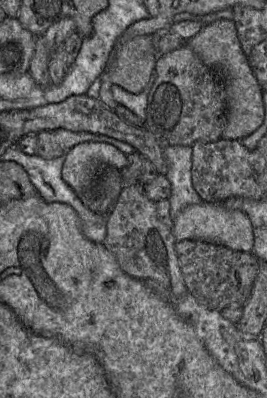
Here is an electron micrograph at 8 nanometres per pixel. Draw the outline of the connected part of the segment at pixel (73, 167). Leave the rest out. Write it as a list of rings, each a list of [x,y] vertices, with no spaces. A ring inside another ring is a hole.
[[[84,142],[69,150],[62,166],[62,179],[74,190],[84,205],[101,171],[108,166],[121,171],[127,155],[103,142]]]

